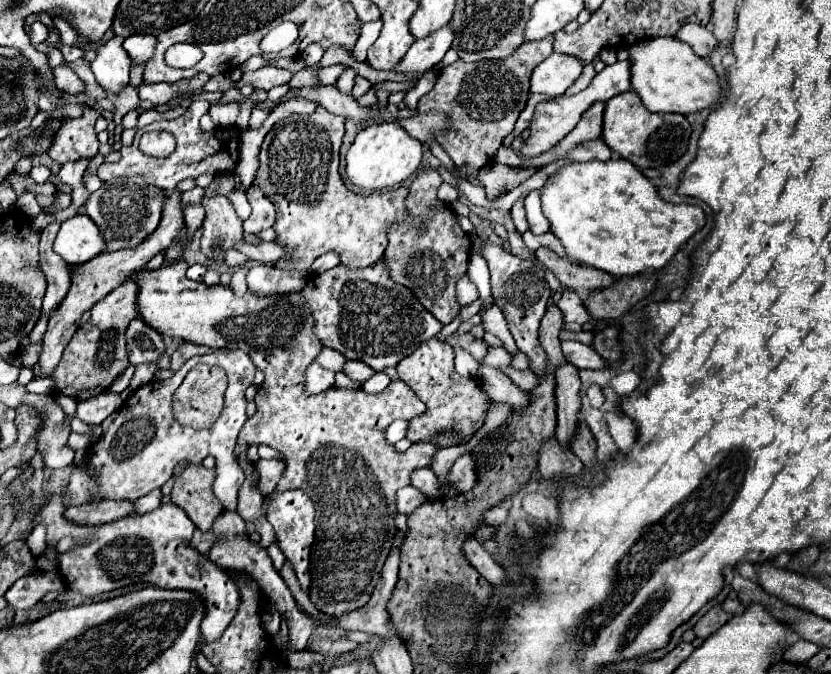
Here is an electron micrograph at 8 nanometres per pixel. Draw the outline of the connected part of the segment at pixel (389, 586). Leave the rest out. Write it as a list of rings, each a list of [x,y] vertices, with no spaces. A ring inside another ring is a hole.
[[[392,552],[384,564],[384,570],[374,588],[372,600],[358,612],[346,614],[340,620],[336,620],[338,626],[346,630],[362,630],[362,632],[378,634],[380,638],[388,638],[390,630],[394,628],[392,618],[388,614],[388,602],[396,586],[396,574],[398,574],[398,552]]]

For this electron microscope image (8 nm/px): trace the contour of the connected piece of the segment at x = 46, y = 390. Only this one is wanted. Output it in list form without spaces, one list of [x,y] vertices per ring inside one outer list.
[[[44,378],[44,380],[32,380],[30,384],[26,384],[26,392],[34,392],[34,394],[50,394],[54,388],[52,380],[50,378]]]

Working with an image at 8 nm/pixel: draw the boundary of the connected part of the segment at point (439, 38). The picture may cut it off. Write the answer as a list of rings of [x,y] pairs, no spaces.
[[[446,24],[444,28],[438,28],[432,32],[432,36],[426,36],[424,40],[416,40],[404,60],[398,64],[396,72],[424,72],[436,66],[444,54],[452,46],[452,24]]]

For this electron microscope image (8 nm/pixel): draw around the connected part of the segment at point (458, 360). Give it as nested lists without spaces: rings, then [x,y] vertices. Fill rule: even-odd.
[[[454,348],[455,370],[464,377],[476,377],[478,362],[462,348]]]

